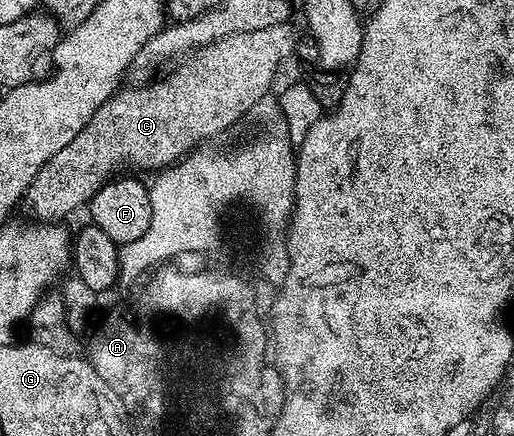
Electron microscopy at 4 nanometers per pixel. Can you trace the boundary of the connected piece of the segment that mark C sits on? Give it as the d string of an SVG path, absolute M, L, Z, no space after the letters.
M285 22L268 25L264 29L252 29L252 33L229 35L207 47L199 47L189 58L179 62L179 67L171 75L143 82L146 83L143 87L127 86L119 90L107 103L100 105L100 109L92 113L88 125L84 125L84 129L76 133L76 137L72 137L72 141L68 141L68 145L56 153L56 157L49 159L40 173L36 173L32 185L26 190L24 207L26 203L27 209L35 215L33 218L43 223L65 220L65 215L72 214L77 207L85 208L90 198L115 178L116 173L121 172L118 171L121 167L167 168L185 158L199 145L205 144L205 139L228 130L241 115L249 116L253 106L262 97L271 94L270 86L278 75L278 66L289 55L295 54L296 38L290 26L289 22Z

